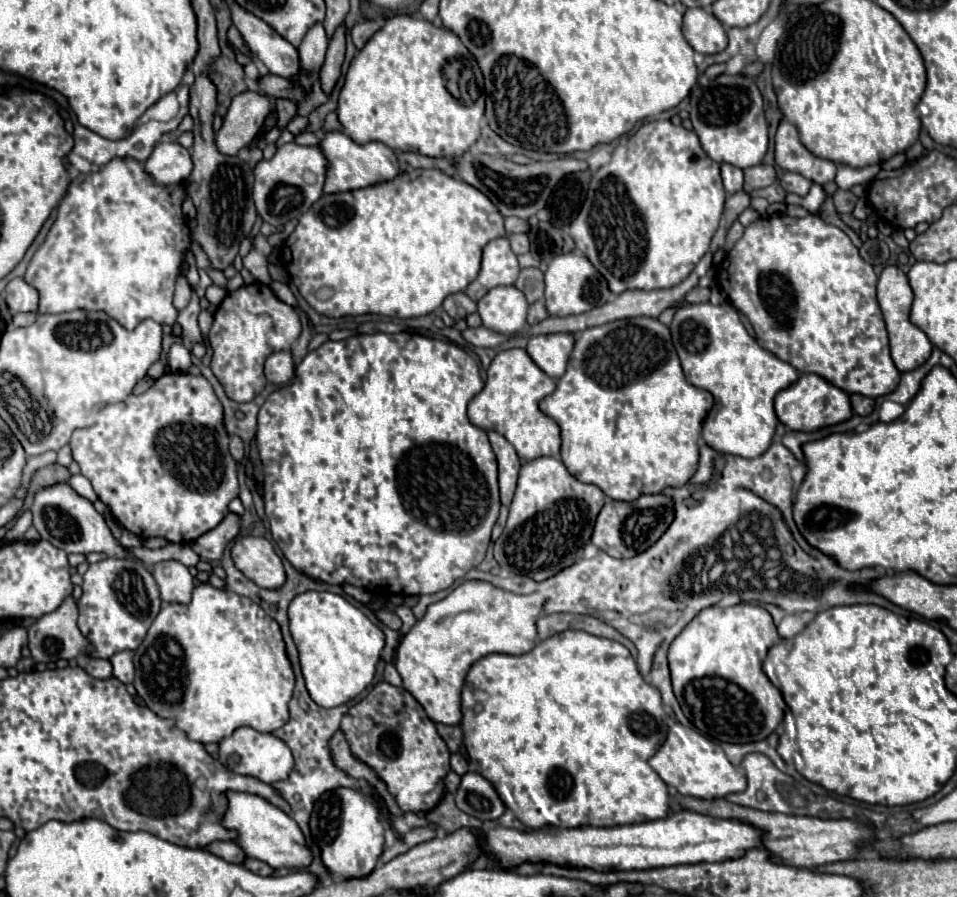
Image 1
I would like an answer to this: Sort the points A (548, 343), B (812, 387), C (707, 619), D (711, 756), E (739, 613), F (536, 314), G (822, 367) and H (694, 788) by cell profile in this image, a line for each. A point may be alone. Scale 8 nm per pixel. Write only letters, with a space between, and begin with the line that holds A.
A
B
C E
D H
F
G

